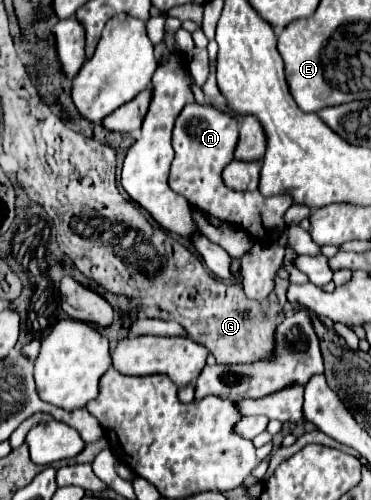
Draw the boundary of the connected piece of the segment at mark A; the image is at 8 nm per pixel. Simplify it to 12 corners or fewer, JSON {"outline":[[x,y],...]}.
{"outline":[[212,106],[176,118],[170,188],[262,240],[292,196],[224,186],[238,120]]}

